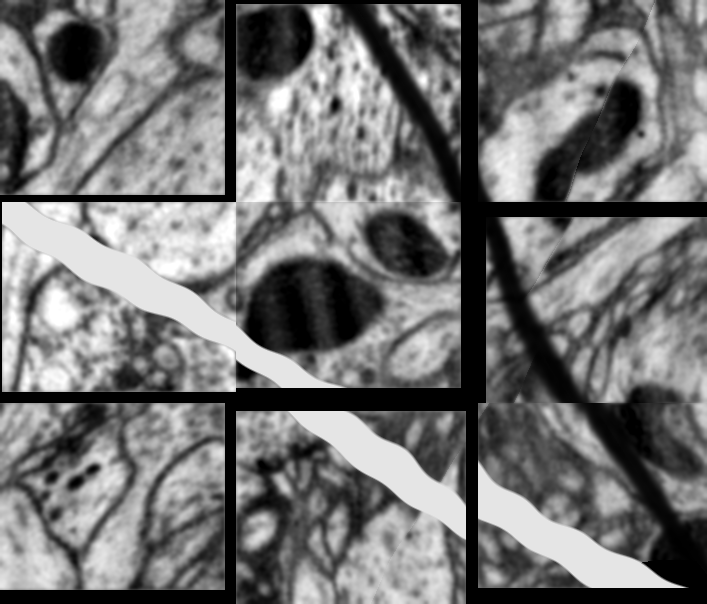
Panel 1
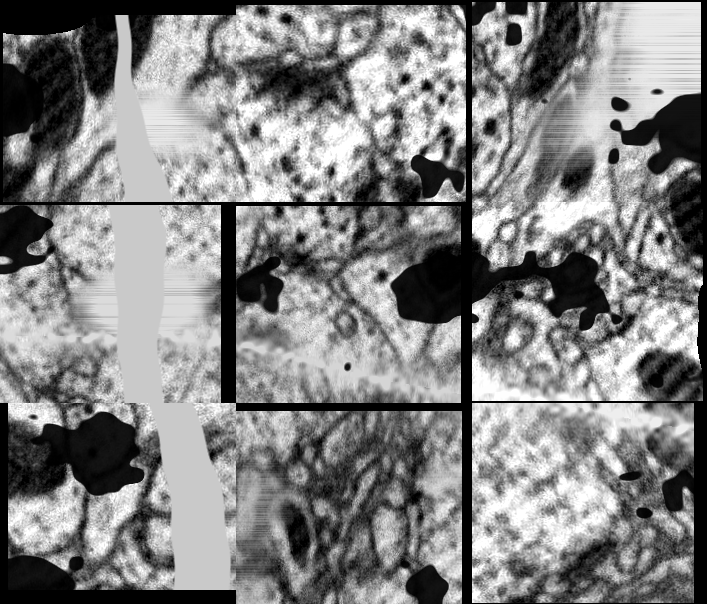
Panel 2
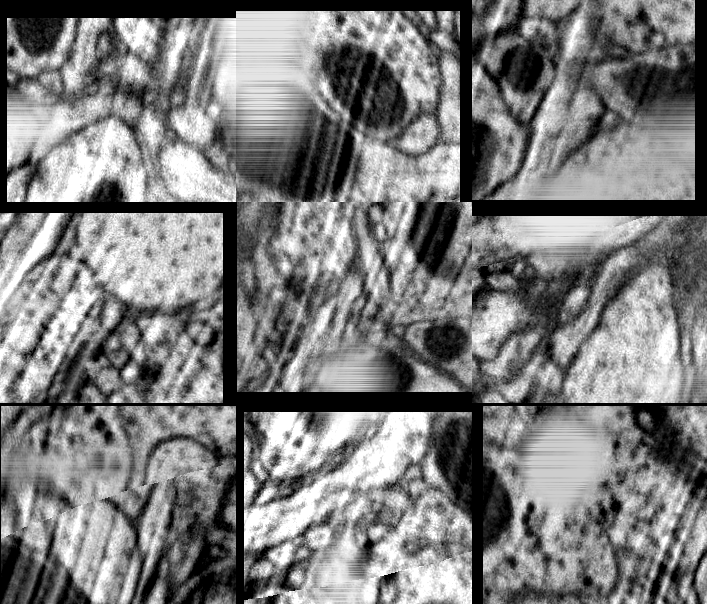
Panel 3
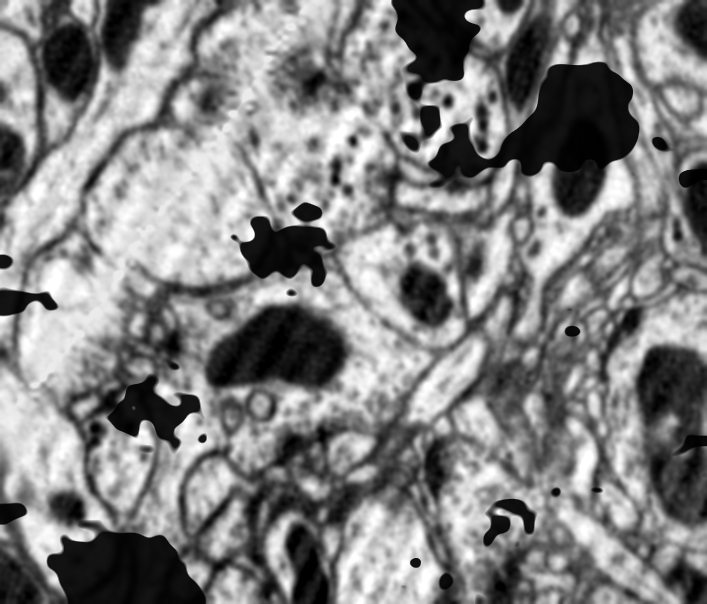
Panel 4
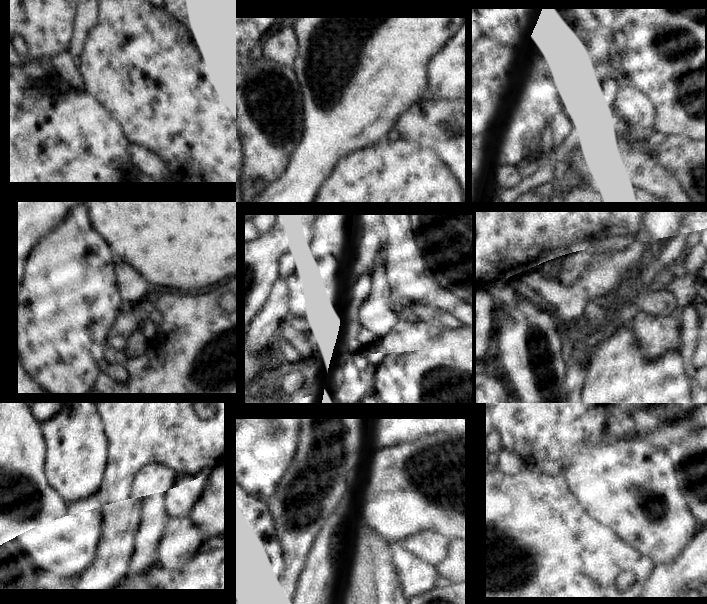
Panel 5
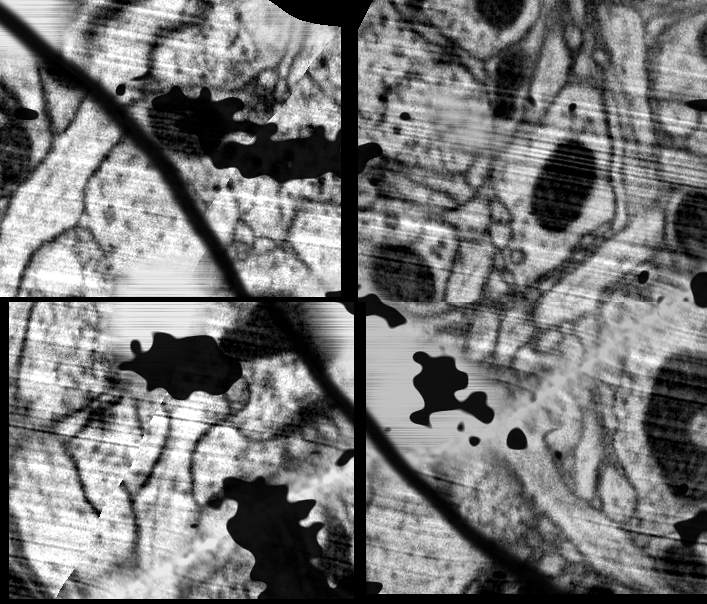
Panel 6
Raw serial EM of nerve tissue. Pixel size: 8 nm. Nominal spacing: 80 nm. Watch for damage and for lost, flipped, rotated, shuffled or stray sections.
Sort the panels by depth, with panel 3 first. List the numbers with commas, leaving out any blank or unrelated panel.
3, 1, 6, 4, 5, 2

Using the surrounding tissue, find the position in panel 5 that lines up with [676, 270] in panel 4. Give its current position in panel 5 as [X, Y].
[406, 302]

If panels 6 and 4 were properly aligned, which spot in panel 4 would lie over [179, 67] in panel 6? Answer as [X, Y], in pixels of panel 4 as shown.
[212, 45]

